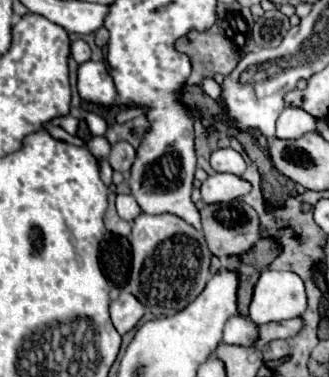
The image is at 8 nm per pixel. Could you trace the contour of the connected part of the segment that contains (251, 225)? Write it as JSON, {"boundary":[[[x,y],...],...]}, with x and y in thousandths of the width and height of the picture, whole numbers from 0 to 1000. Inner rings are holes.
{"boundary":[[[733,531],[629,541],[611,557],[611,584],[617,584],[617,615],[623,615],[623,631],[629,631],[635,663],[666,684],[702,679],[702,674],[739,674],[793,631],[781,562],[745,536],[739,536],[739,552],[733,552]]]}

